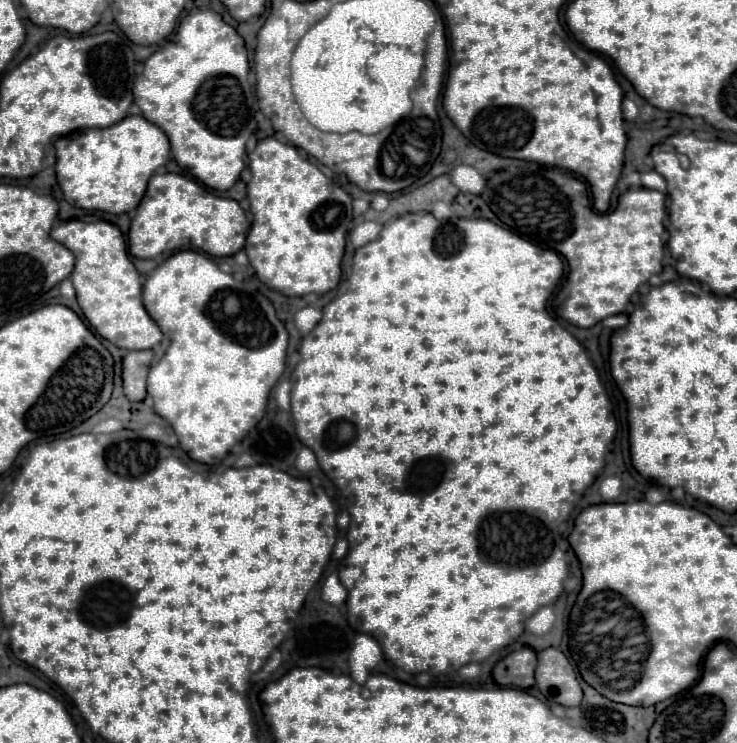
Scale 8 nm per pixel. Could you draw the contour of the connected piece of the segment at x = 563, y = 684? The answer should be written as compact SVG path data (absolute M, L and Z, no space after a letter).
M547 648L537 656L539 664L535 670L535 680L543 696L561 706L579 706L583 700L583 690L567 656L557 648Z

